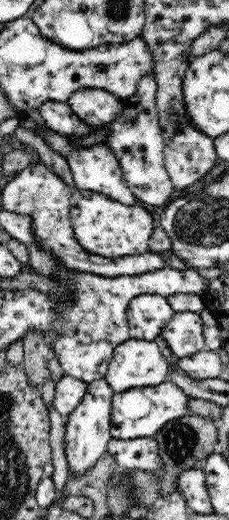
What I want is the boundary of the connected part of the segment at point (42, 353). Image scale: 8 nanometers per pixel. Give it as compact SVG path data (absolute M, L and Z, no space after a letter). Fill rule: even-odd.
M29 333L24 339L25 356L22 367L28 375L28 381L32 387L40 389L50 377L47 361L53 359L55 354L51 350L50 343L44 339L43 333Z

